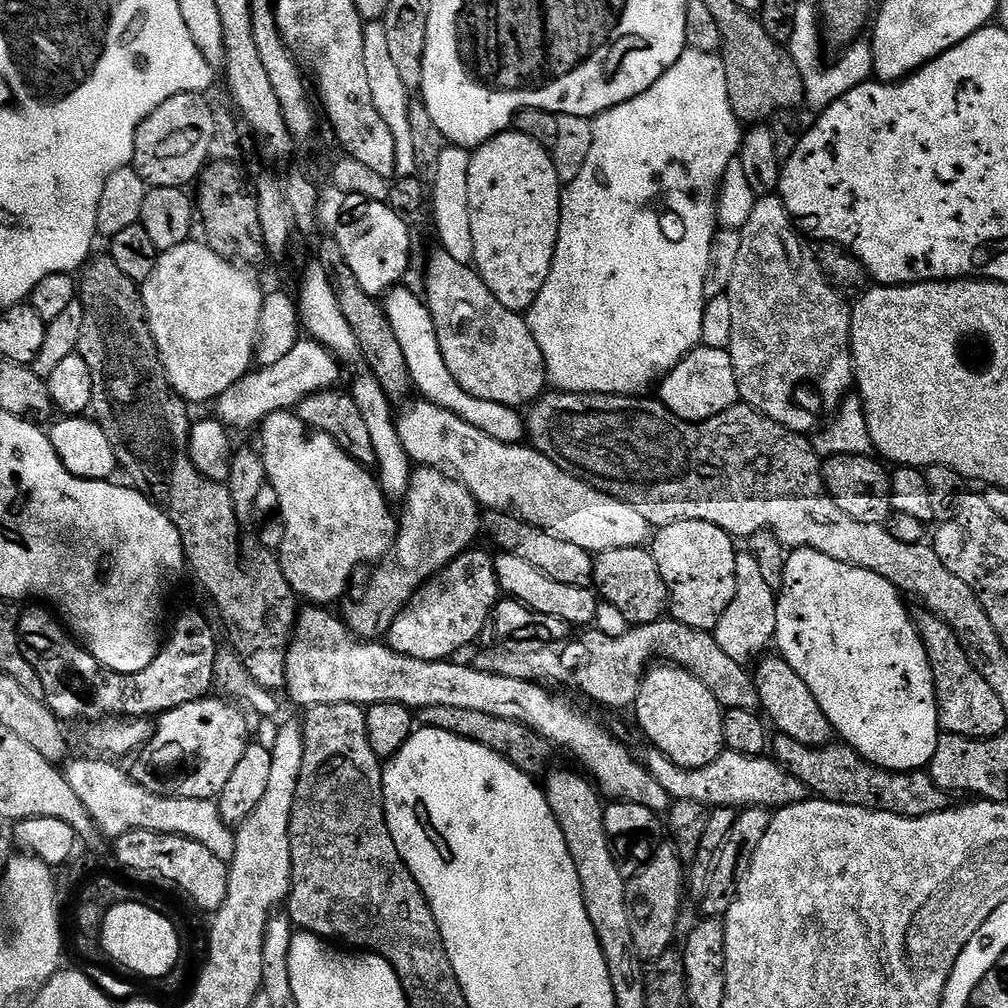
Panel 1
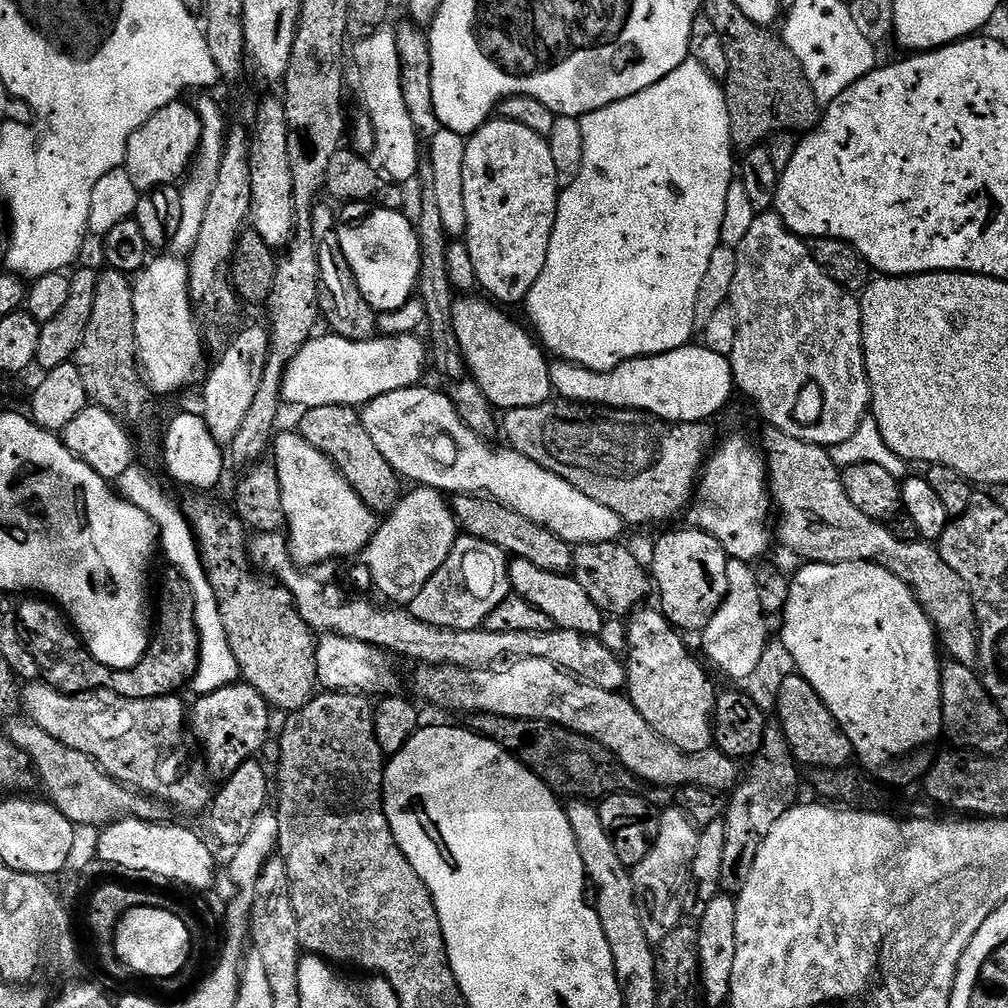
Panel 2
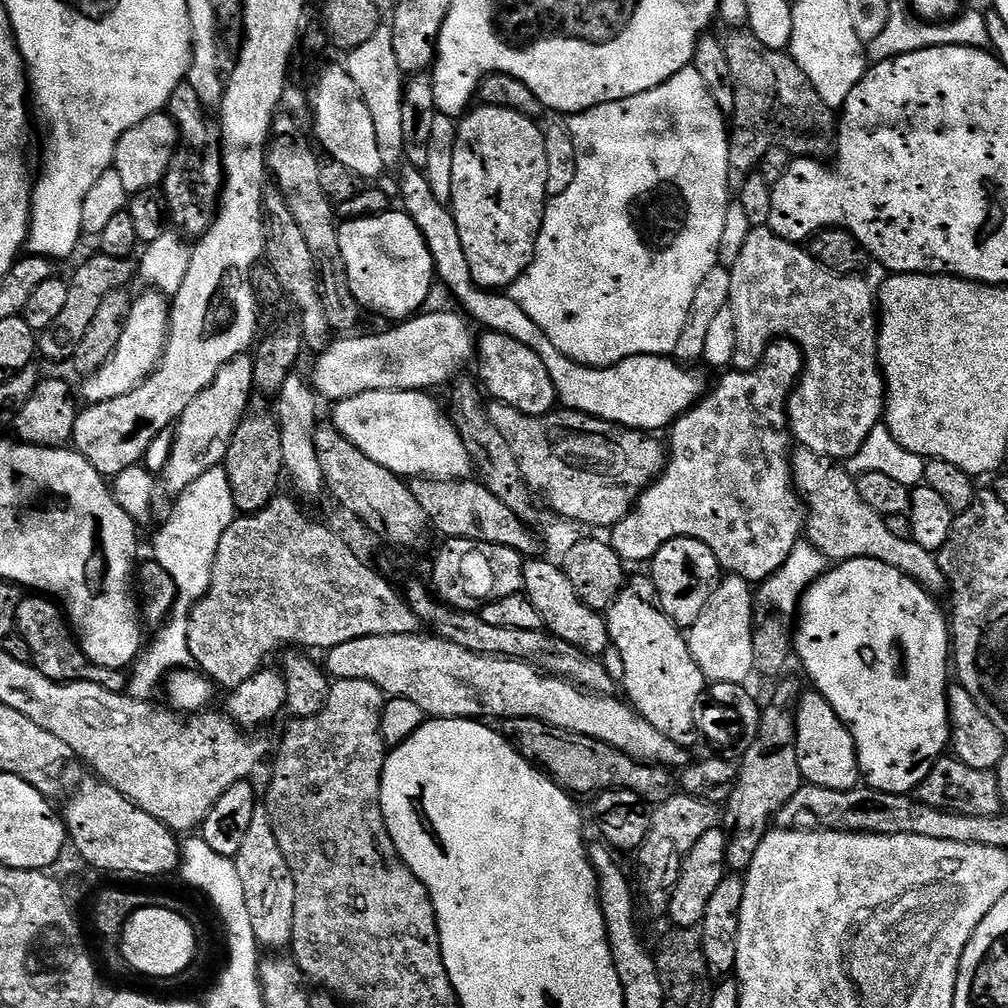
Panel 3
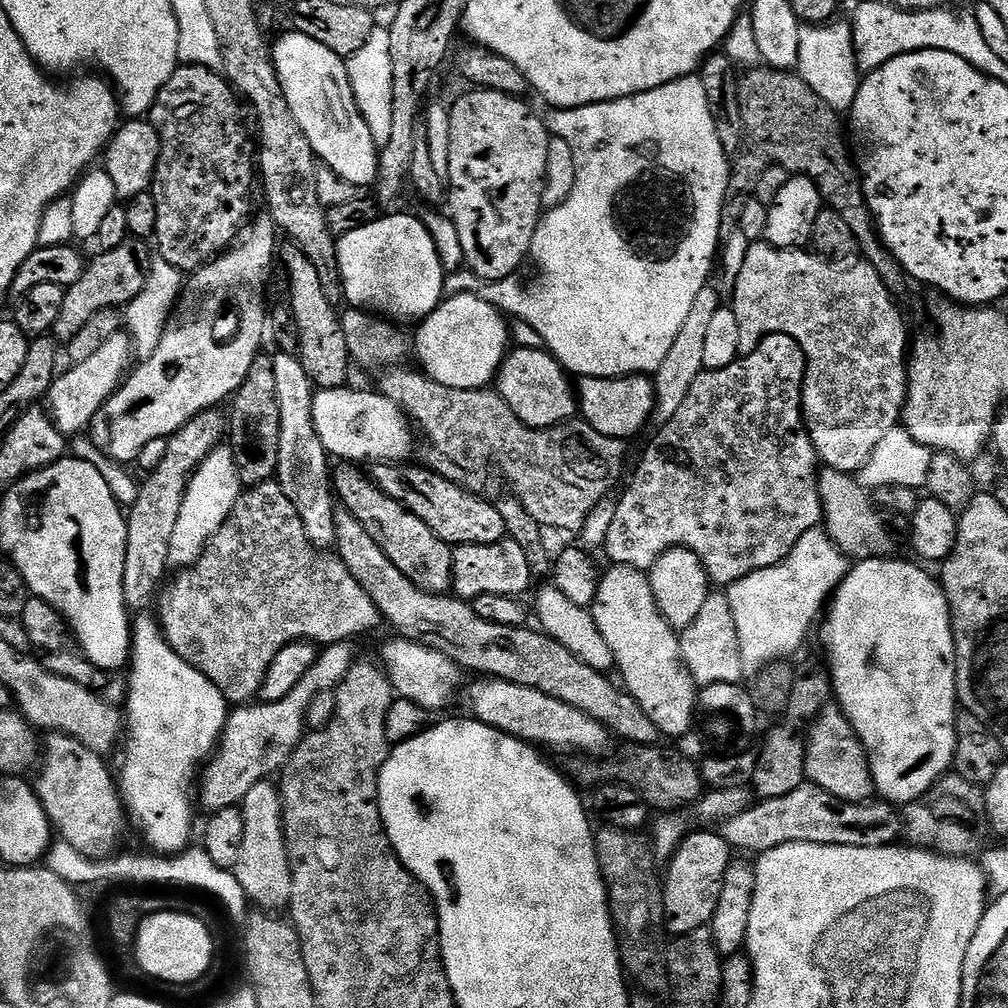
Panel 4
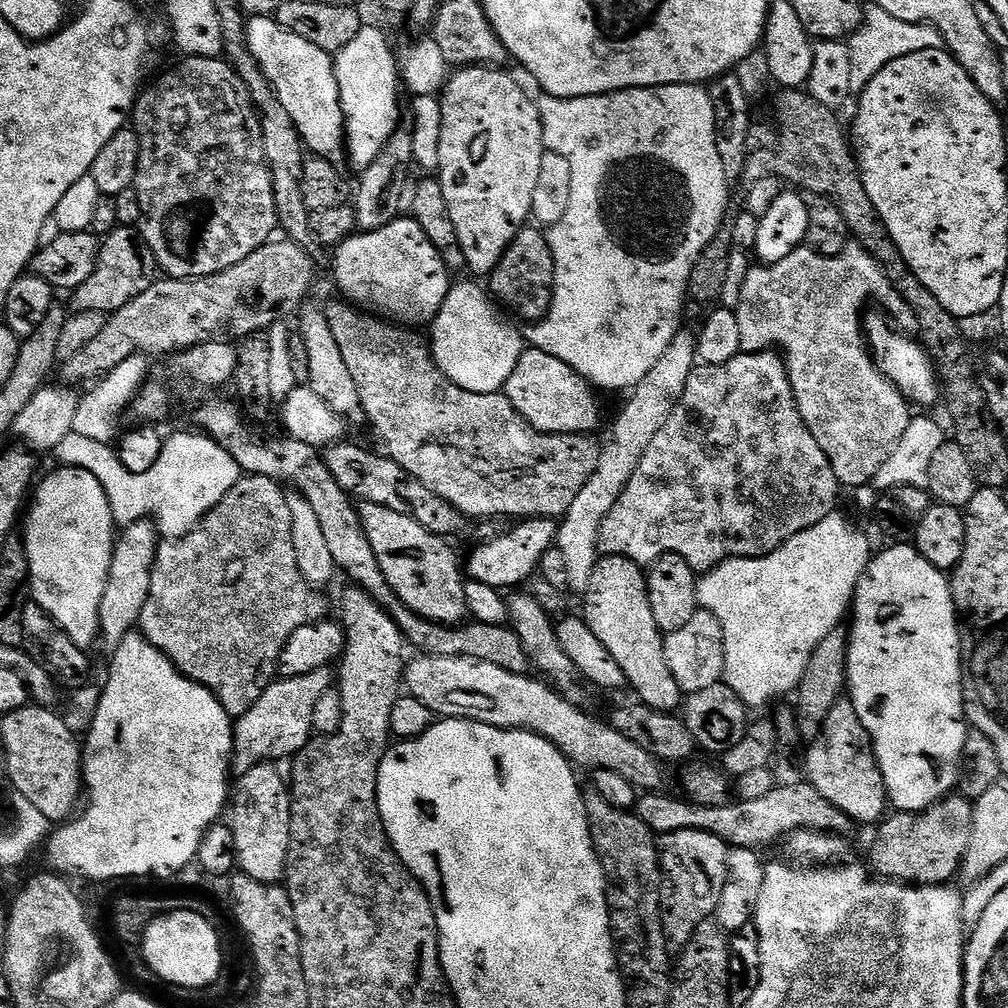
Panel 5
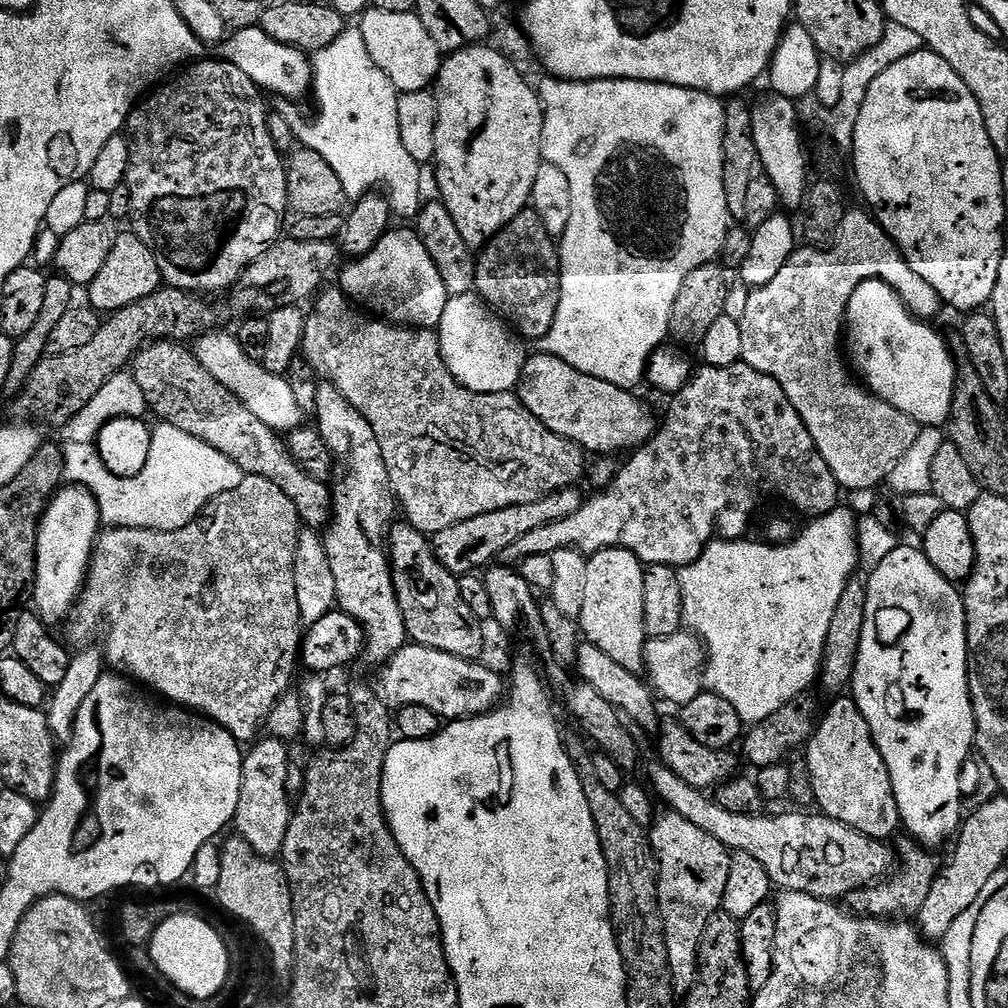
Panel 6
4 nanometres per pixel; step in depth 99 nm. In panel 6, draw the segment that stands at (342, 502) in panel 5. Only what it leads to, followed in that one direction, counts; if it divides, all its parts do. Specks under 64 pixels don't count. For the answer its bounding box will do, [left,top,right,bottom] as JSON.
[130,340,332,530]

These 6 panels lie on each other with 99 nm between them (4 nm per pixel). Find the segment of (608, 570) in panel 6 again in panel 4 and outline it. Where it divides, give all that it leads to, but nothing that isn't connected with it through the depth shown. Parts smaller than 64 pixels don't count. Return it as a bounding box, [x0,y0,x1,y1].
[590,564,698,737]

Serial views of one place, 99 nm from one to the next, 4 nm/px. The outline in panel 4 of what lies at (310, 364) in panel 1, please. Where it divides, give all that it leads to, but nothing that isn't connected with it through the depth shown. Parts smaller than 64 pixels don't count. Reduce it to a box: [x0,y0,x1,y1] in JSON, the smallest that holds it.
[414,292,510,388]

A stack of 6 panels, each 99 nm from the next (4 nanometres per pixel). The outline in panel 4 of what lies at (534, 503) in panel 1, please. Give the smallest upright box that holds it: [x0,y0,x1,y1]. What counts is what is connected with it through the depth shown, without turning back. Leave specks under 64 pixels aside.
[312,386,414,462]

